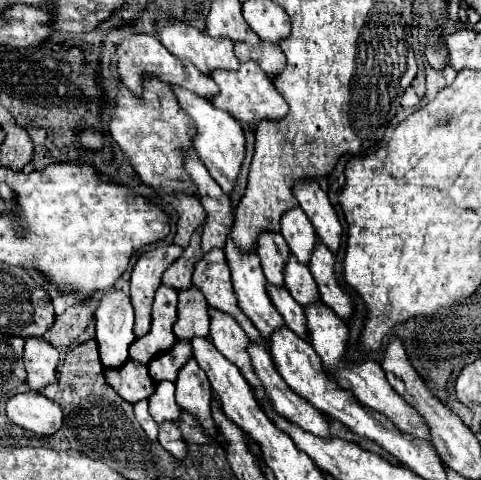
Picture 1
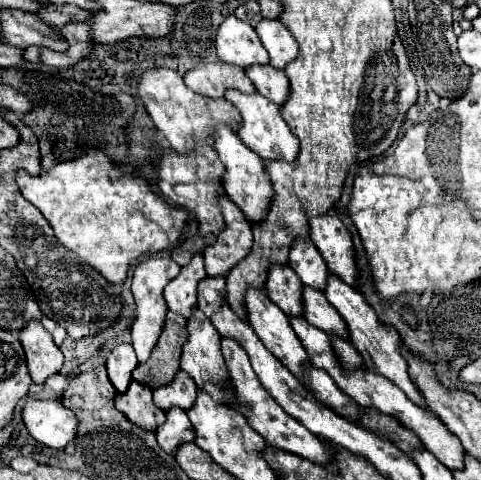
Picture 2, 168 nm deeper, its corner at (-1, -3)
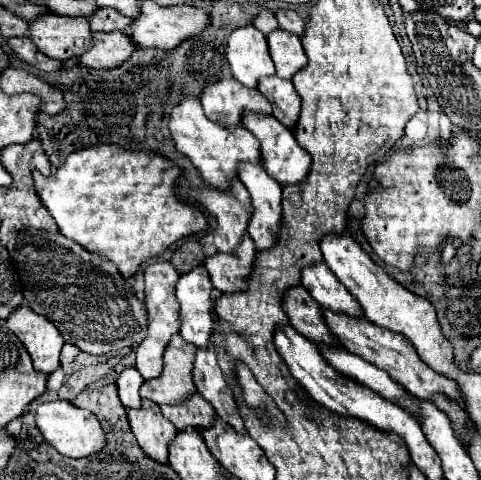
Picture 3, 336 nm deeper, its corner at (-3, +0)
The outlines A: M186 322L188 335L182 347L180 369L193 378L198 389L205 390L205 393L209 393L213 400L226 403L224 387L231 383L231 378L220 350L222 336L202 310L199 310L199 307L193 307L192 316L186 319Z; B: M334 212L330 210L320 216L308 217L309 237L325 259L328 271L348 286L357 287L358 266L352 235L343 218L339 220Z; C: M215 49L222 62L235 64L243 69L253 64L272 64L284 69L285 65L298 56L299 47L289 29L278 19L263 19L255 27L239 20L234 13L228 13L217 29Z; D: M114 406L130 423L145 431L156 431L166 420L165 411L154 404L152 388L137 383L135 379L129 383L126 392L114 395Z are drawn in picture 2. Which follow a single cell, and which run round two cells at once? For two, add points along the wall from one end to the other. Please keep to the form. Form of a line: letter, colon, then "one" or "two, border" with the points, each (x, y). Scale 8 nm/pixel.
A: one
B: one
C: two, border (254, 27), (262, 45), (270, 62)
D: one

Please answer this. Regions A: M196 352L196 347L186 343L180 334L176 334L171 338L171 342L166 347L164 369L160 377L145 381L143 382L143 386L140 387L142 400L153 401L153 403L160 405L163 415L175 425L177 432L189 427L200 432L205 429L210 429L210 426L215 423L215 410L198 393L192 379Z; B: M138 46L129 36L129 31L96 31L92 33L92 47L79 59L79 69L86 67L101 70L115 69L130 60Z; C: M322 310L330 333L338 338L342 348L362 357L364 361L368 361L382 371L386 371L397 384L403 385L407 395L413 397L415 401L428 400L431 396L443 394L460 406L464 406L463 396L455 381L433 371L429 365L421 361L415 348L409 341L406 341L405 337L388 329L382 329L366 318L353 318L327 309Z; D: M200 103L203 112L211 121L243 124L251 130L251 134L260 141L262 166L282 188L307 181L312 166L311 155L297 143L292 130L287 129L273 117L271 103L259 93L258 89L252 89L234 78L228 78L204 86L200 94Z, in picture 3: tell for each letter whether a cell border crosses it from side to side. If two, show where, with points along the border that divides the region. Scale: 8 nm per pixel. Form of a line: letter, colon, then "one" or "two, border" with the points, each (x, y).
A: two, border (197, 392), (176, 404), (162, 404), (160, 406)
B: one
C: one
D: two, border (271, 114), (245, 111), (241, 116), (242, 123)

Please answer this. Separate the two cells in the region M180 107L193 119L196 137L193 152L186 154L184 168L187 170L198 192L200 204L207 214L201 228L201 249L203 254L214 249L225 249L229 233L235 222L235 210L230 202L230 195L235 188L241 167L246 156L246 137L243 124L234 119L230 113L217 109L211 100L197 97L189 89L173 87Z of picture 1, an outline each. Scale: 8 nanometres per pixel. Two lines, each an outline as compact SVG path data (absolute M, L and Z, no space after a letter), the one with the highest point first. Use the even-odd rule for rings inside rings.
M173 87L180 107L193 119L196 126L196 137L193 141L193 150L198 154L212 179L226 195L231 195L240 175L241 167L246 156L246 137L243 124L234 119L230 113L217 109L211 100L197 97L189 89Z
M194 151L186 154L184 168L196 185L200 204L207 214L200 230L203 254L214 249L223 250L235 222L235 210L230 202L230 196L216 184L216 180L212 179L210 172Z

